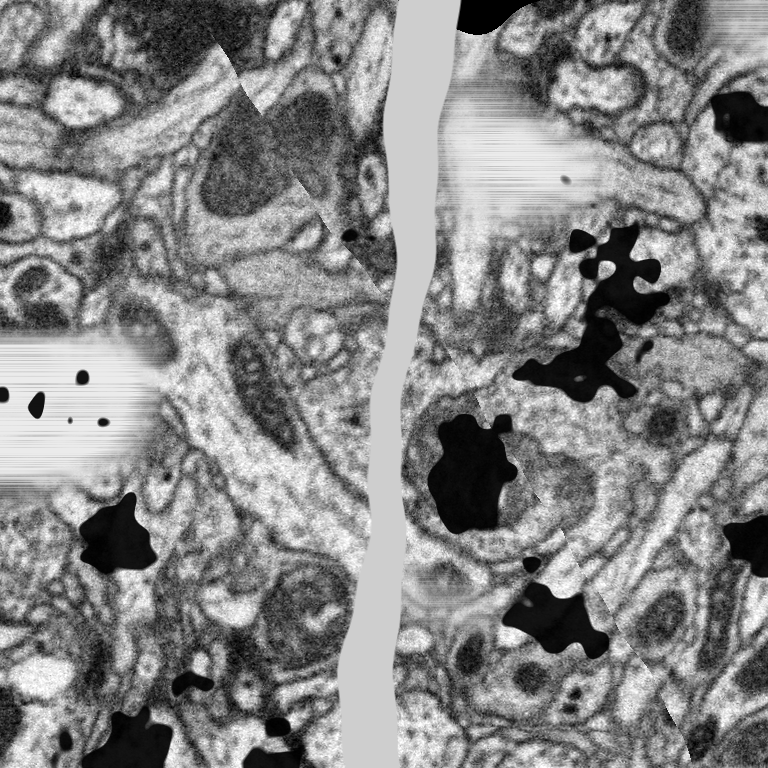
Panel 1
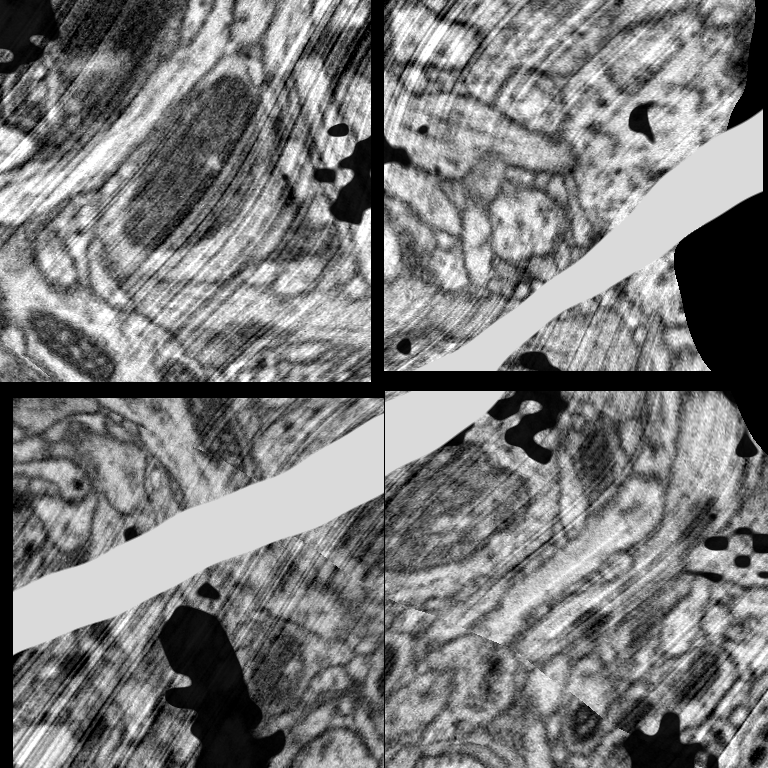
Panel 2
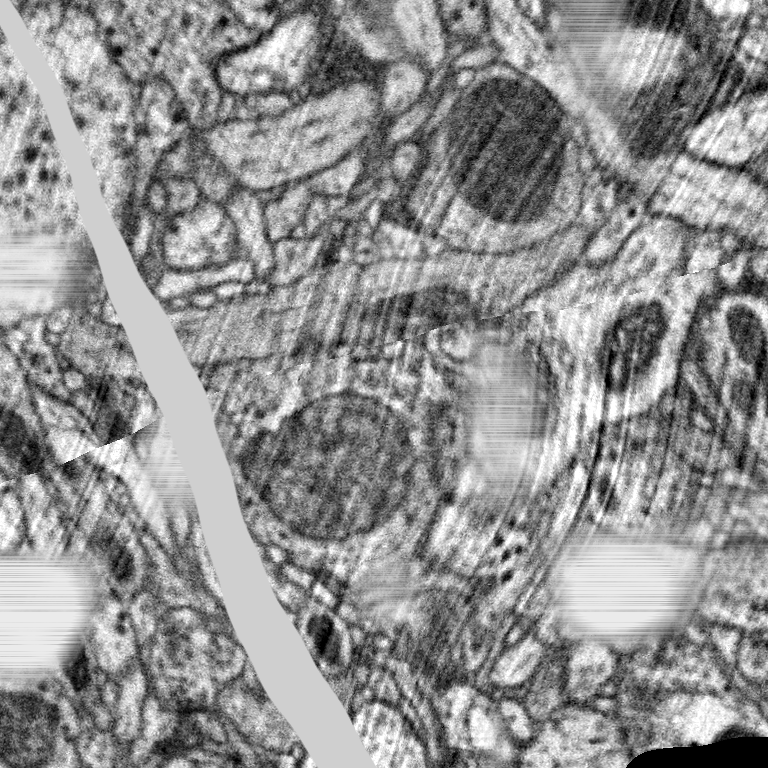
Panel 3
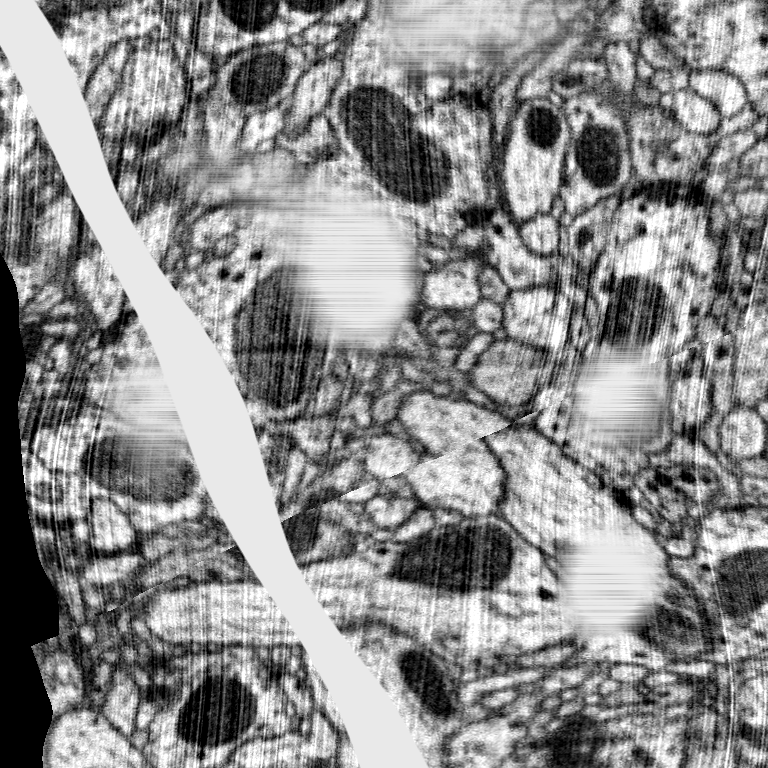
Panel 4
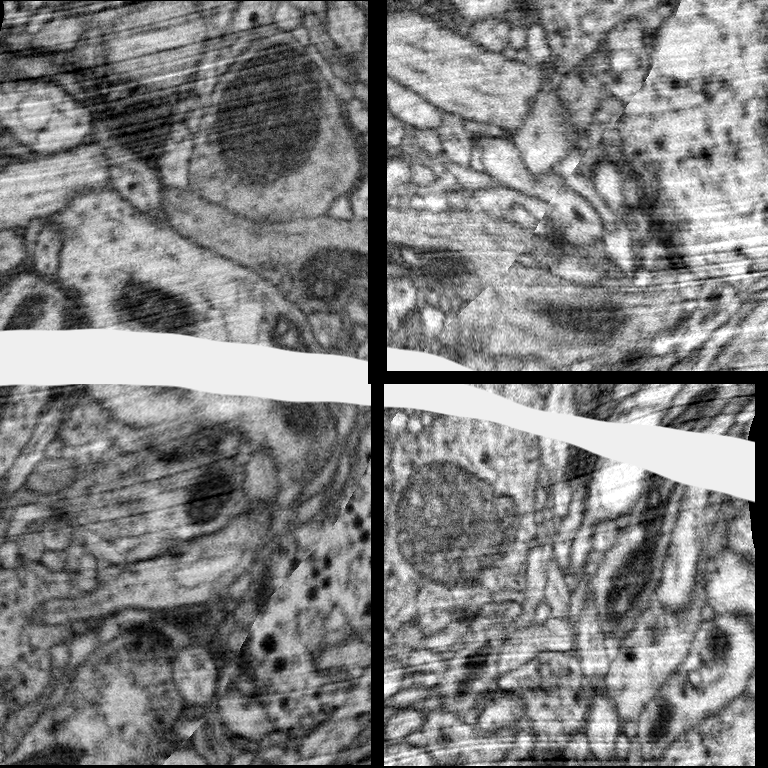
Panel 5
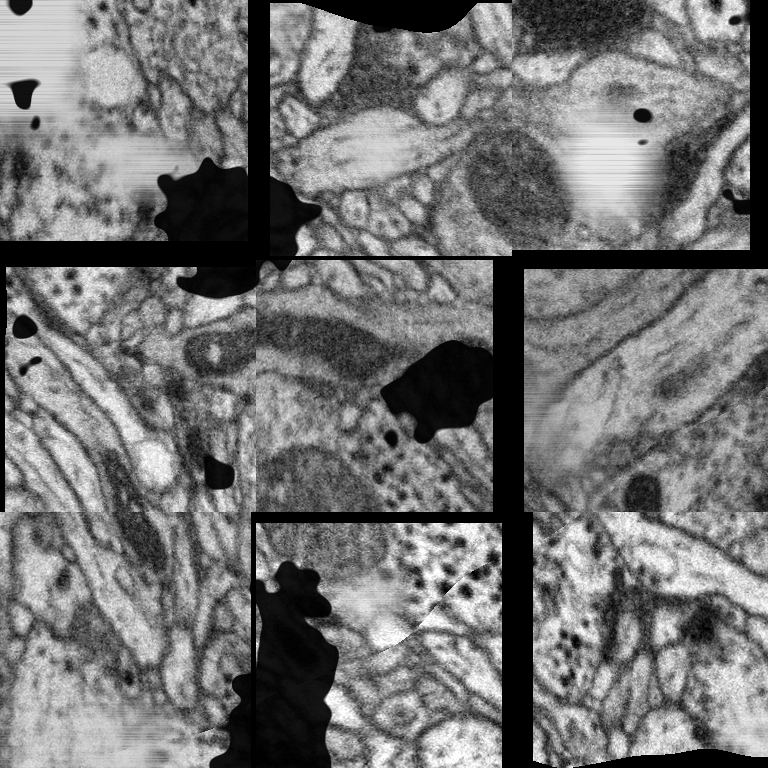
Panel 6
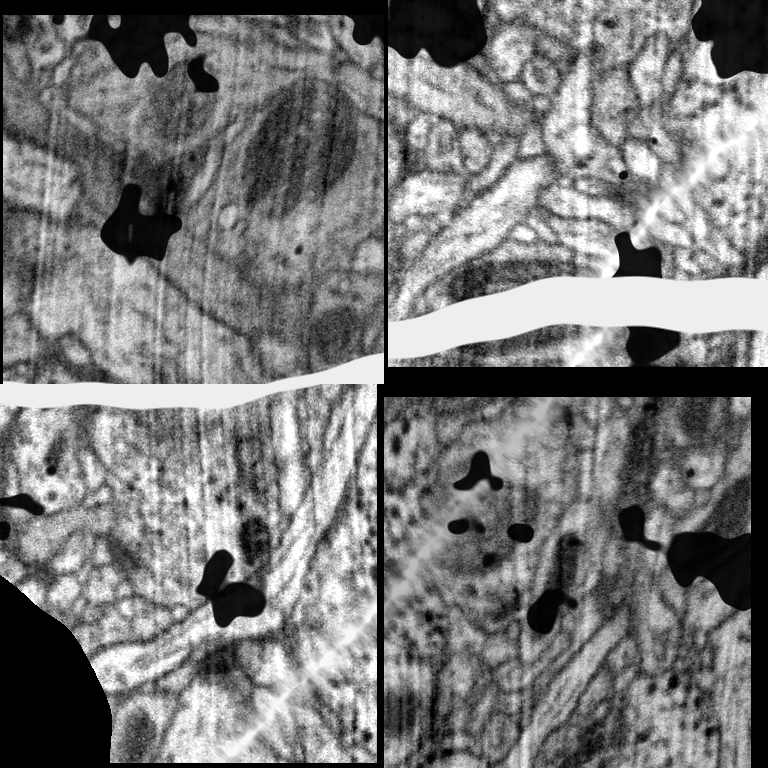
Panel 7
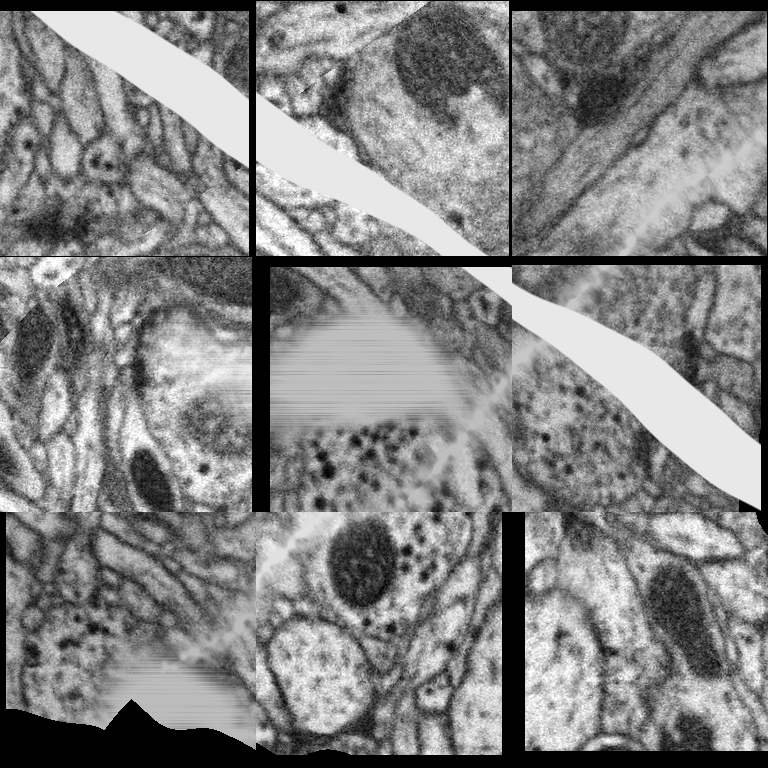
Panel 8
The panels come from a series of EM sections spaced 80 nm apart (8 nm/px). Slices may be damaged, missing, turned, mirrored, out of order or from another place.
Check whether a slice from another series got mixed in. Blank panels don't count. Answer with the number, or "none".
4

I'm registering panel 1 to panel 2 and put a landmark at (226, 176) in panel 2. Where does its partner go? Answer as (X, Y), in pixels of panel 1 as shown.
(311, 179)

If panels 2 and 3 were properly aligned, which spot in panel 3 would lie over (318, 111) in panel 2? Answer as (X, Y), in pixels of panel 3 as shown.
(388, 125)

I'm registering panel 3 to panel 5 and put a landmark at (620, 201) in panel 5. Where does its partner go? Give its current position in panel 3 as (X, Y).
(145, 220)

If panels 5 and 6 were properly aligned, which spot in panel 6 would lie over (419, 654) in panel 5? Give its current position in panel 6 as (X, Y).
(417, 638)

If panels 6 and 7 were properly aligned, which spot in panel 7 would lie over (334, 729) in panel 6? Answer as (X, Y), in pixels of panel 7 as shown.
(552, 731)

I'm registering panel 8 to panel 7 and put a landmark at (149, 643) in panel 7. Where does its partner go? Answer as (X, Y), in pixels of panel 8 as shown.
(648, 513)

